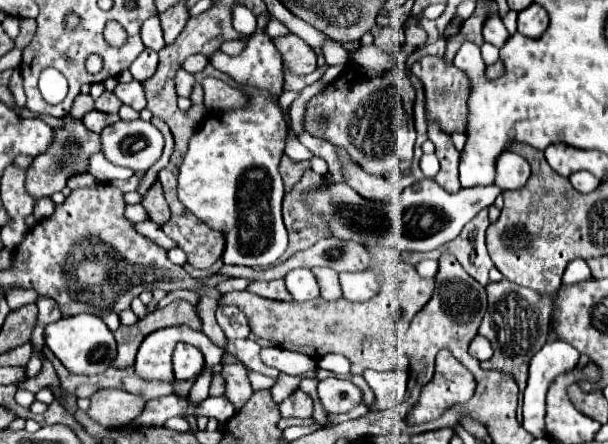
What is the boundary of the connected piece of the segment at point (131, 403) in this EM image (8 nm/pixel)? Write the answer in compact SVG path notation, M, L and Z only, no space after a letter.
M100 388L92 394L90 400L92 402L86 414L104 428L112 428L112 426L118 428L134 420L146 404L144 398L128 394L118 388Z

